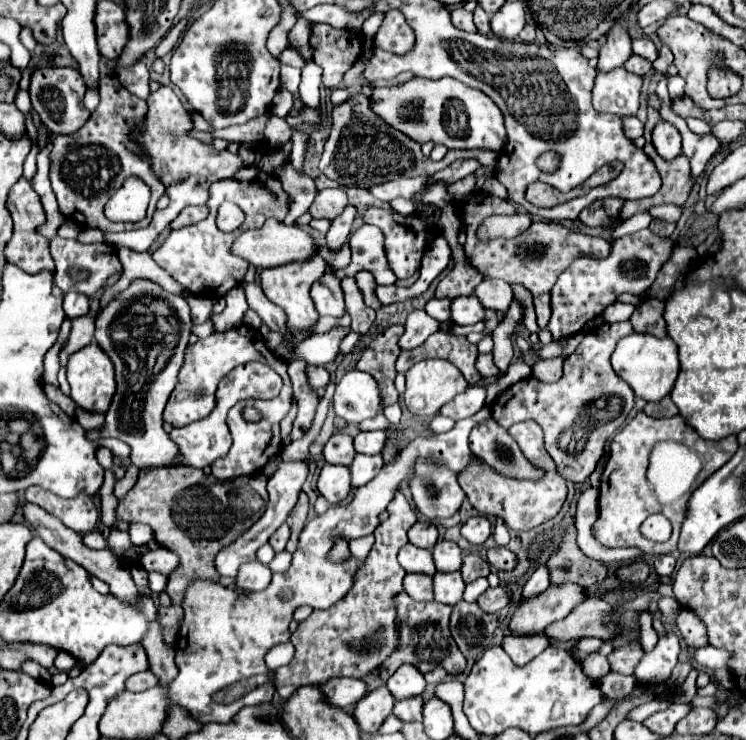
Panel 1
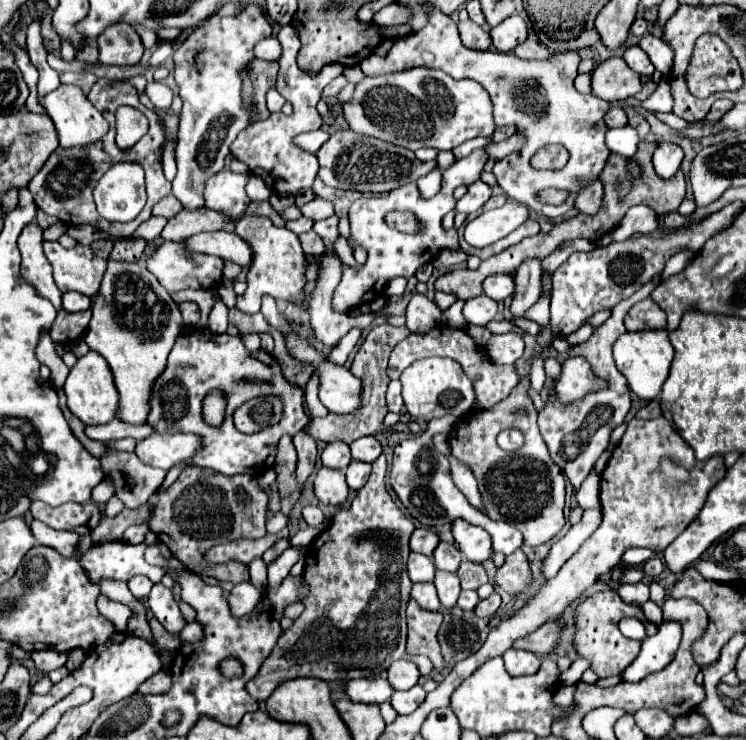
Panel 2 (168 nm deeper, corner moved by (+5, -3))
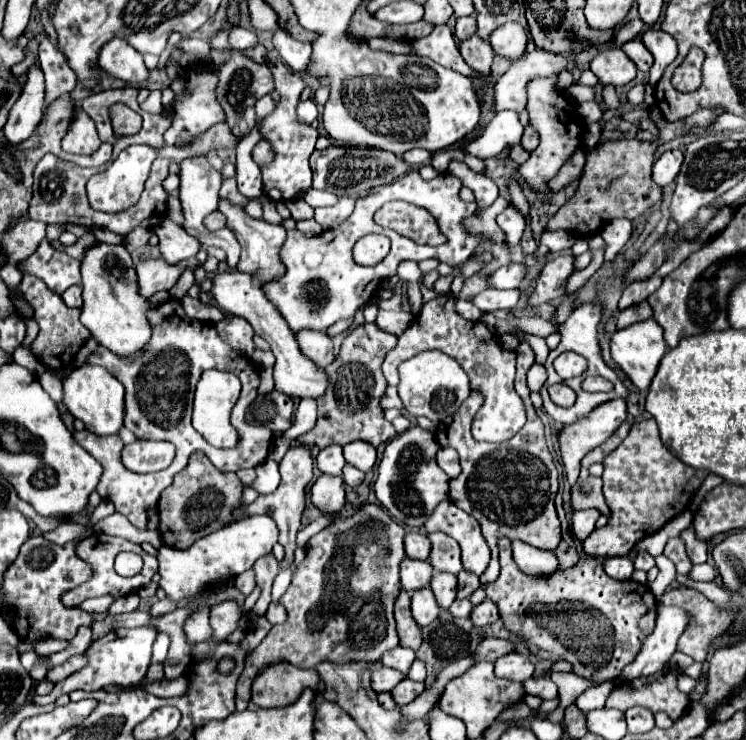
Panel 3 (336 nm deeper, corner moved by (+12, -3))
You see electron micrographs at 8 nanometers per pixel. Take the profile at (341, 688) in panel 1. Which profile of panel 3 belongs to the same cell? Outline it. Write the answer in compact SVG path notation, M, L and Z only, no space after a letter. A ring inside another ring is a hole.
M378 667L374 673L372 673L372 691L374 693L386 693L386 691L392 691L394 685L404 679L404 675L396 669L386 669L386 667Z

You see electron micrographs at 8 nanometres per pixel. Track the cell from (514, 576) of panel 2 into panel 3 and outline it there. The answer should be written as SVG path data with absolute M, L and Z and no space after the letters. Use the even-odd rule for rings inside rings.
M508 539L500 543L500 577L484 585L510 633L528 641L528 647L544 659L564 659L574 665L574 673L596 681L612 681L634 661L644 637L652 633L656 621L656 597L646 585L634 581L614 581L602 569L602 561L582 557L572 569L558 571L554 577L532 577L520 573L512 561ZM558 601L570 601L558 615Z

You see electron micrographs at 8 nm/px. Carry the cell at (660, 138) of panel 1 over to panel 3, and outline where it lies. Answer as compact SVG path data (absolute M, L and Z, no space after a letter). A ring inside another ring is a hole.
M674 149L674 151L664 151L664 153L656 159L656 163L654 163L654 167L652 167L652 181L658 183L660 187L670 185L670 183L676 179L678 171L680 171L682 159L684 159L684 155L682 155L682 151L678 151L678 149Z

